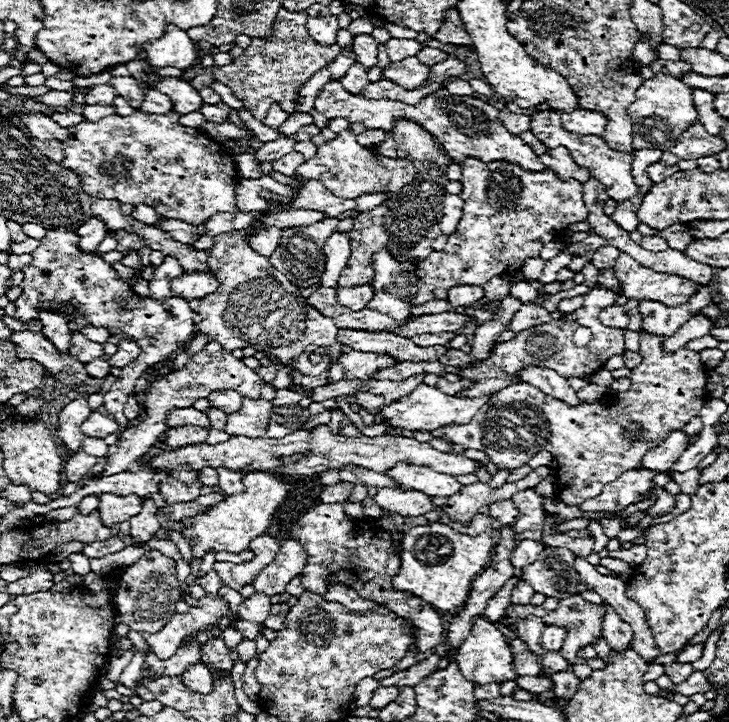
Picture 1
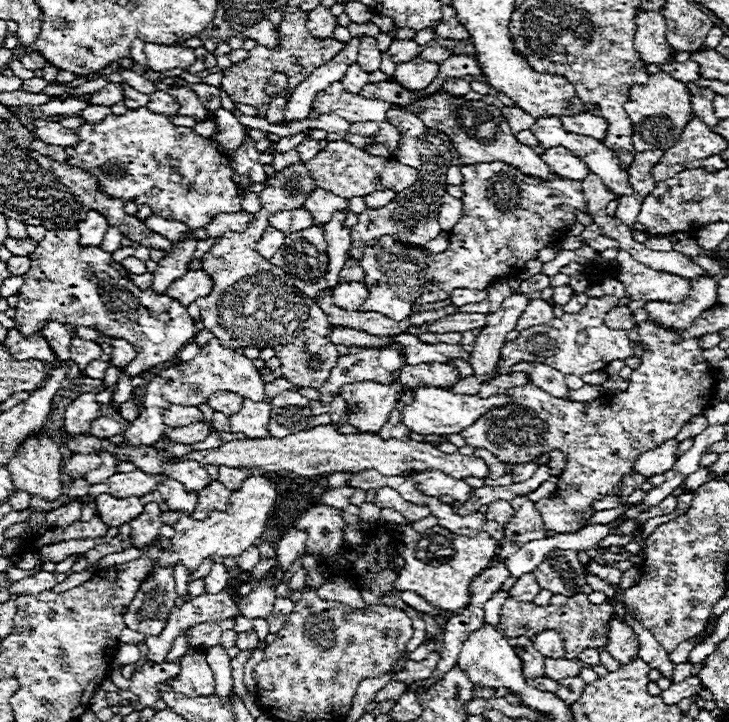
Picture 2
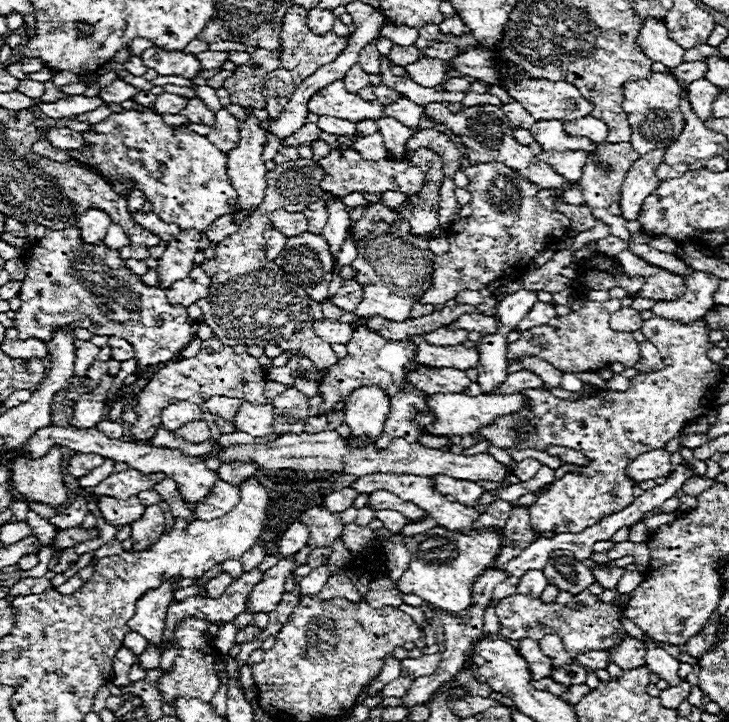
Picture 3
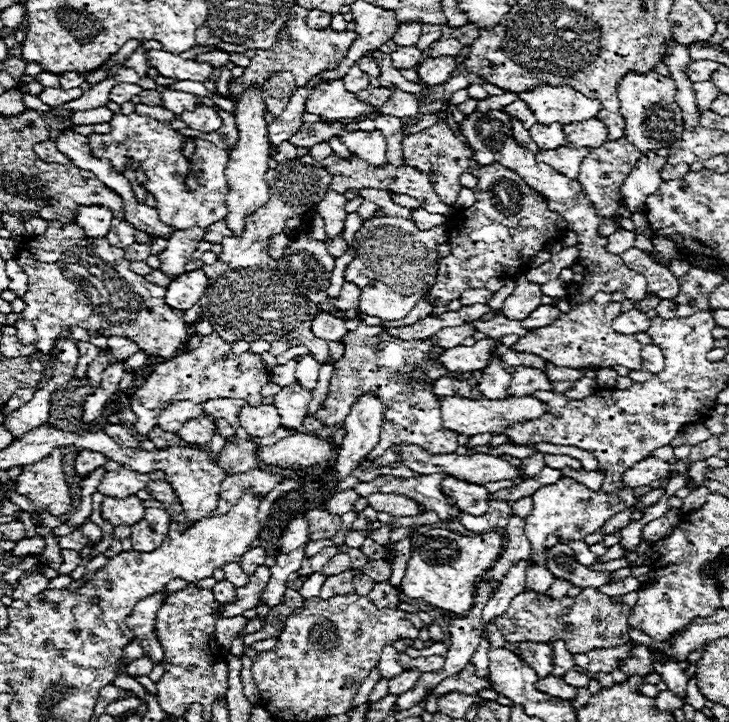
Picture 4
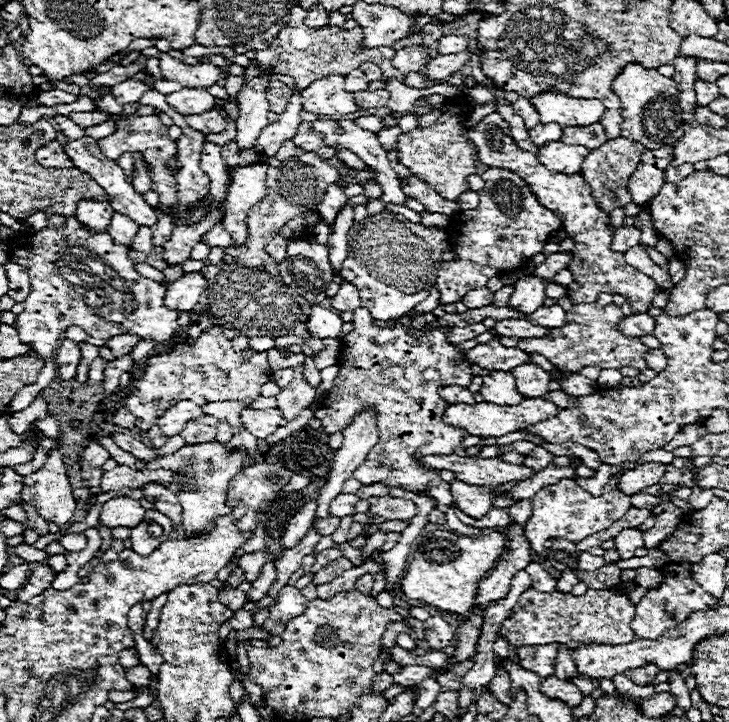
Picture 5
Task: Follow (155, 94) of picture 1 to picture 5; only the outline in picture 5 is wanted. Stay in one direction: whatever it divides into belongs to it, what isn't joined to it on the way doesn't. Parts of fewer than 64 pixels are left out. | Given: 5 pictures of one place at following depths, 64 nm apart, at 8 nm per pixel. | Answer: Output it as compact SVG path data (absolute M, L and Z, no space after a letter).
M182 88L178 92L166 94L166 102L184 116L192 116L192 114L200 114L200 112L206 112L206 110L222 108L220 104L216 104L216 98L208 90L198 90L198 88L196 90Z

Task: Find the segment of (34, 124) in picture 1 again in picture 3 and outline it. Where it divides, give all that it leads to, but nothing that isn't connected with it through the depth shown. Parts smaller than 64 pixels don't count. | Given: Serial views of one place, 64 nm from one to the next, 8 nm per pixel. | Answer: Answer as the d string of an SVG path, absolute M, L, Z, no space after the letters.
M50 128L46 132L46 140L54 144L60 150L66 150L68 154L72 150L82 150L84 148L84 138L80 132L74 132L70 128Z

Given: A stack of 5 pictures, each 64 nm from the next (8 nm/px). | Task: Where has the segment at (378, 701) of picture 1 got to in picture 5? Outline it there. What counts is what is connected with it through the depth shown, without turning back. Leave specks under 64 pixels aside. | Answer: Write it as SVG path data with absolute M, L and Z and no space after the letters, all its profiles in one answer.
M404 666L400 672L394 674L394 682L402 684L404 688L410 686L418 686L422 680L426 680L430 674L434 672L434 668L428 666Z

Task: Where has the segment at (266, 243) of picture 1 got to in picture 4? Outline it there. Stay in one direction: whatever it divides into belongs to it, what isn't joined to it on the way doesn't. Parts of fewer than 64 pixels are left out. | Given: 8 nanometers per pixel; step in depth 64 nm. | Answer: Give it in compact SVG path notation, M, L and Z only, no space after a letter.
M274 234L268 242L268 254L274 258L274 260L280 260L284 256L284 250L288 246L288 236L286 234Z

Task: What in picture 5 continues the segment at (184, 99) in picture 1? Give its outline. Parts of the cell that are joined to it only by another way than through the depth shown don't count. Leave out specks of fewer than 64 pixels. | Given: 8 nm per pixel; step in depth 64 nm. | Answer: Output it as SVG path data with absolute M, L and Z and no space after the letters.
M216 110L194 114L194 116L184 116L184 118L186 118L188 126L202 130L204 134L218 134L218 132L226 130L226 120Z

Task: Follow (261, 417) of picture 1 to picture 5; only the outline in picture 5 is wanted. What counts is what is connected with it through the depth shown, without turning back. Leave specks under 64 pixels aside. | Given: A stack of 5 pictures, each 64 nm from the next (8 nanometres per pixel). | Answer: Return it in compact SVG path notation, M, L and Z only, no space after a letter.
M246 408L246 410L242 410L240 420L242 420L242 426L252 436L262 438L262 440L266 436L270 436L272 432L276 432L276 428L286 424L286 420L284 420L284 416L282 416L282 412L278 408L266 408L266 410Z

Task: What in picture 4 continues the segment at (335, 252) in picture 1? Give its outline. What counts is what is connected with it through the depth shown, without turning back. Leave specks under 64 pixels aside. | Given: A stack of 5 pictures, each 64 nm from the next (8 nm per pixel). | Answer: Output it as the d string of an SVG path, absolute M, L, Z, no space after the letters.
M328 190L324 200L316 206L320 216L324 218L328 238L336 238L338 232L344 230L344 220L346 220L344 206L346 206L346 198L344 198L344 194L340 194L336 190Z

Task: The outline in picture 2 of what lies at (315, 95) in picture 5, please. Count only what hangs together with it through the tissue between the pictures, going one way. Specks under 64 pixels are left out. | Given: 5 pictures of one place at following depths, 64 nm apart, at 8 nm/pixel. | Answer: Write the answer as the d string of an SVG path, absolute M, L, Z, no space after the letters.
M342 82L330 84L326 90L318 92L312 110L318 114L336 114L342 116L344 120L352 122L386 122L386 110L392 104L388 102L378 102L370 98L362 98L360 94L350 94L344 90Z

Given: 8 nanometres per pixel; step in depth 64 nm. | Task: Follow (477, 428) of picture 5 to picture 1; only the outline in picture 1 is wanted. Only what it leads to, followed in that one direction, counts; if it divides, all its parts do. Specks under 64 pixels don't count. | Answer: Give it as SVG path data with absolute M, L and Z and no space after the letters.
M422 382L408 396L396 400L390 406L384 406L382 414L384 414L386 422L394 422L396 426L402 426L406 430L412 430L412 432L432 432L432 430L448 426L448 424L458 424L458 426L460 424L468 424L476 416L476 412L488 400L490 398L462 398L462 396L458 398L458 396L450 396L450 394L444 394L438 388L428 386L428 384Z

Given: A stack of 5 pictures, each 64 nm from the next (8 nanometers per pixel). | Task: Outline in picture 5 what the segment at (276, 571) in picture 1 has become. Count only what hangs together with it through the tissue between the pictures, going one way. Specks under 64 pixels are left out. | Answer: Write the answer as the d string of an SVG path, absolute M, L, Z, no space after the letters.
M308 500L302 510L298 510L286 524L284 536L282 536L282 546L288 550L292 546L296 546L308 532L308 528L312 526L314 520L314 512L316 512L316 500Z

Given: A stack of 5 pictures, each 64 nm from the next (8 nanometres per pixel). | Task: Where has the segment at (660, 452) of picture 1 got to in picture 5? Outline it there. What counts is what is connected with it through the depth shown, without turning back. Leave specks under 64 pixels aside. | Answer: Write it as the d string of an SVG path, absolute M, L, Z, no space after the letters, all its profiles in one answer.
M646 462L646 464L640 464L638 468L626 472L620 476L620 492L622 494L638 494L642 492L644 488L650 488L652 484L658 484L660 478L666 474L666 466L660 464L660 462Z

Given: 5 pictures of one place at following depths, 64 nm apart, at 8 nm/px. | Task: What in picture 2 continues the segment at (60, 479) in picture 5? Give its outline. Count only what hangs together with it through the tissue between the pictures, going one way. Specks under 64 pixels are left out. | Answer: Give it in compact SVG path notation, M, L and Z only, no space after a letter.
M28 438L10 458L8 462L8 472L12 478L12 484L16 490L26 490L30 496L40 496L44 500L58 500L62 496L62 480L60 480L60 466L62 466L62 452L58 444L50 438Z

